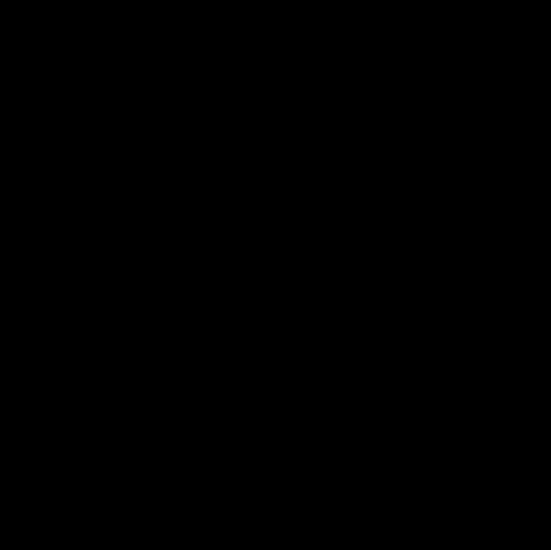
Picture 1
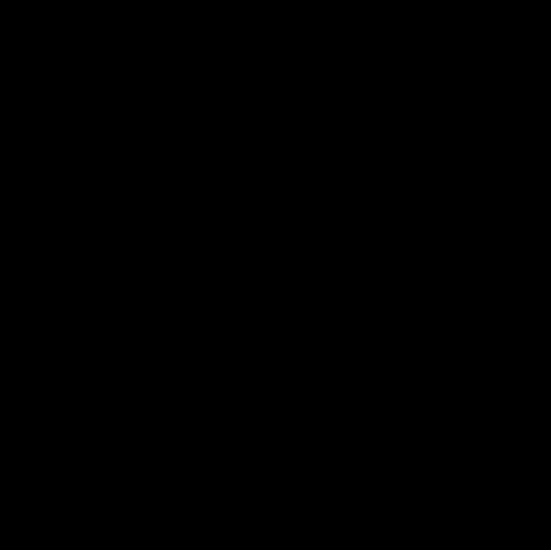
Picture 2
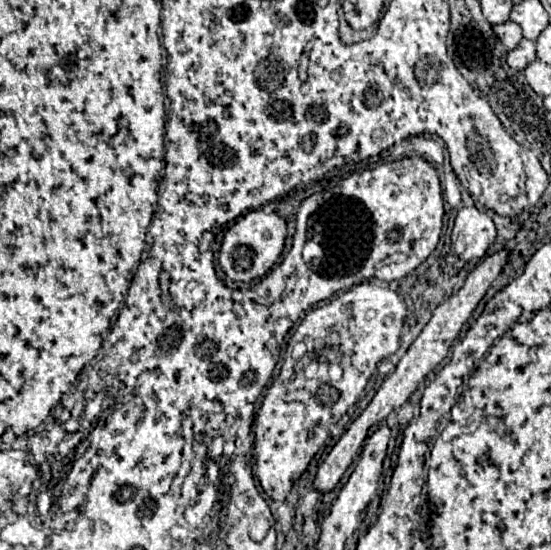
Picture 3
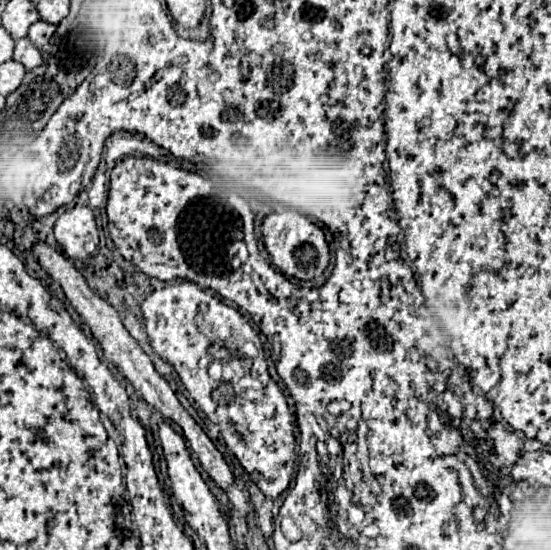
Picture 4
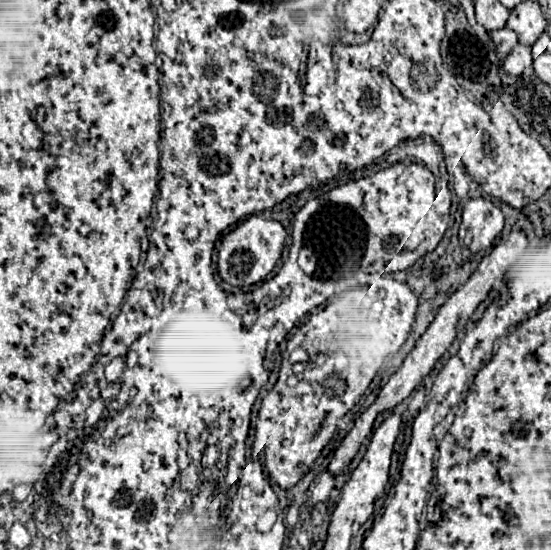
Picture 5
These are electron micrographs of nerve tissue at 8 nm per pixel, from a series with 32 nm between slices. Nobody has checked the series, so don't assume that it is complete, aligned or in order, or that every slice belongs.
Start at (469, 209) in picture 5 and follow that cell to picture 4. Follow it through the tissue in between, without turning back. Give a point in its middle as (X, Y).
(75, 231)

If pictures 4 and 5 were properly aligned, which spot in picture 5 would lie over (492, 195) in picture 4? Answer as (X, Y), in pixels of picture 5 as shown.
(52, 202)

